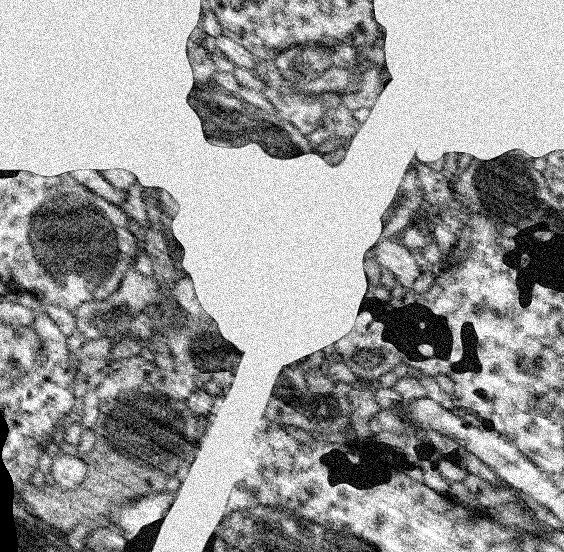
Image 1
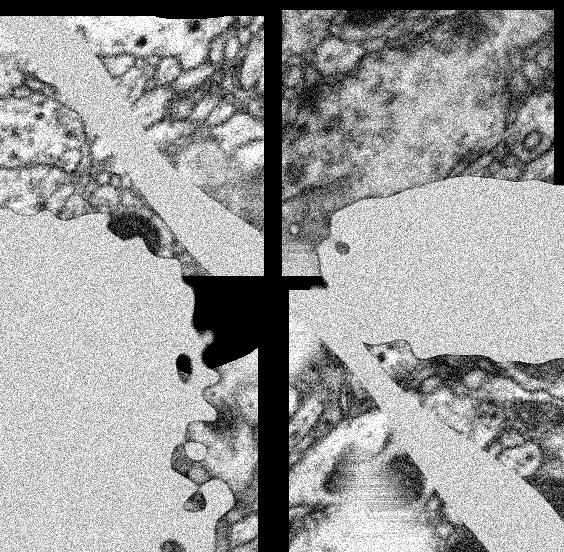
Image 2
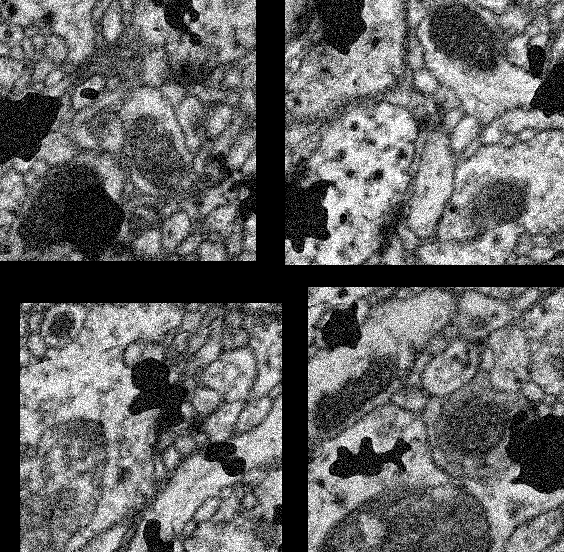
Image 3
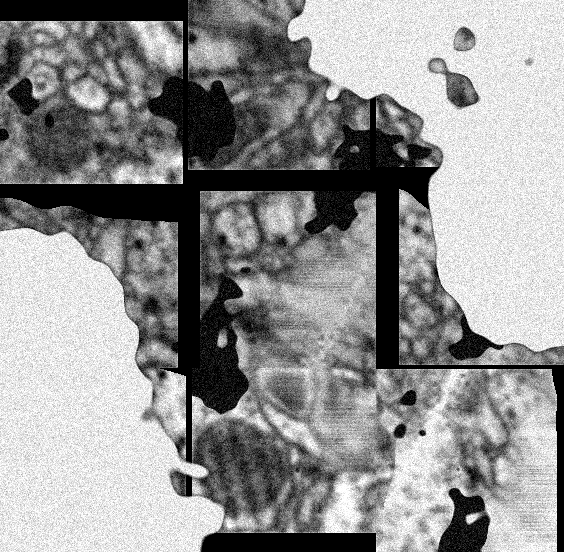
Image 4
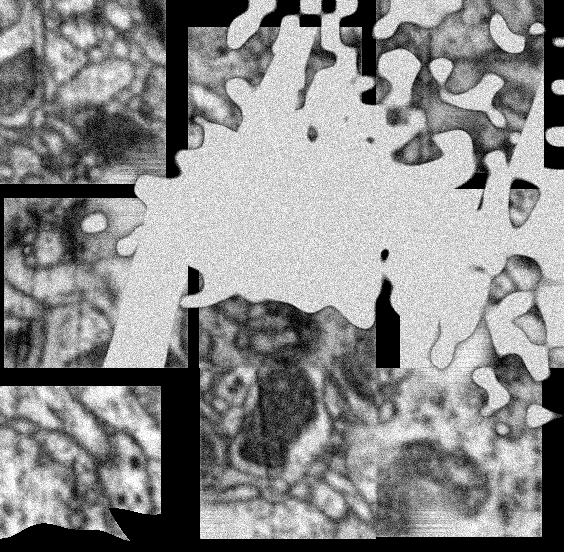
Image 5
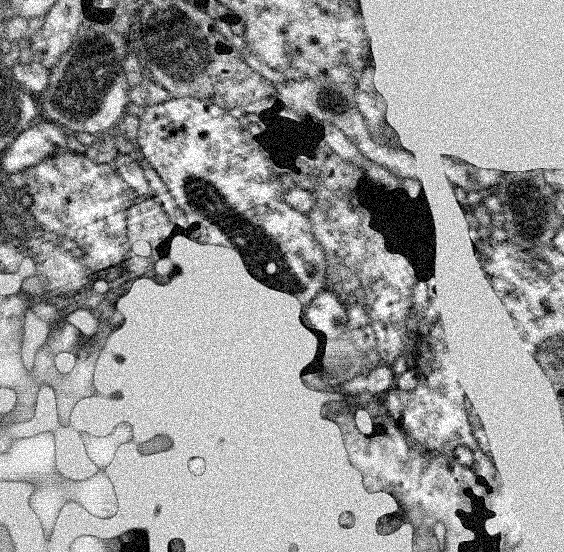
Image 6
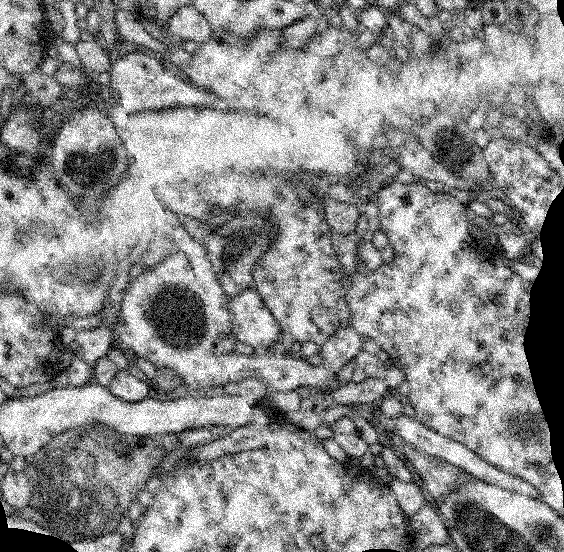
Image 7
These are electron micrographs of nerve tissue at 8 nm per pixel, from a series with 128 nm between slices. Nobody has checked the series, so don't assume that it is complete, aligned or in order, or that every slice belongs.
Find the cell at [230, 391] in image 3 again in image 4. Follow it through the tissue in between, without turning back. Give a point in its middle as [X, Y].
[285, 218]

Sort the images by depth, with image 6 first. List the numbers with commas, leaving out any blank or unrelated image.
6, 5, 3, 2, 1, 4, 7

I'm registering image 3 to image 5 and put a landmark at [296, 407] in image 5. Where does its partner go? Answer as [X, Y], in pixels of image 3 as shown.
[461, 57]

